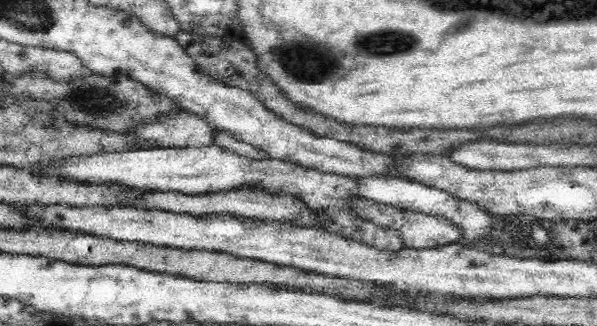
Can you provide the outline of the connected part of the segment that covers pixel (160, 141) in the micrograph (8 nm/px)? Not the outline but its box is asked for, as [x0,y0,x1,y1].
[131,111,213,148]

